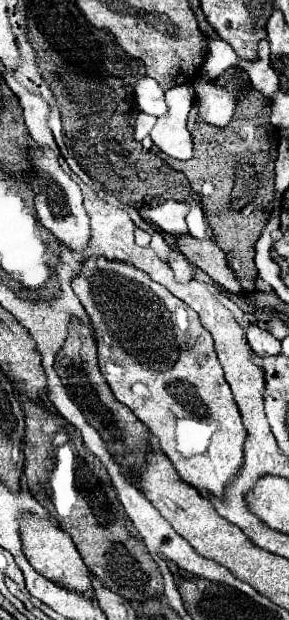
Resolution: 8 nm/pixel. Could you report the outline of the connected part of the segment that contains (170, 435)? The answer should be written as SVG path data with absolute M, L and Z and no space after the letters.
M106 259L86 261L82 265L82 275L72 279L72 289L90 315L96 331L100 371L116 399L130 407L130 411L150 429L162 453L172 461L186 483L224 499L228 483L244 465L244 441L248 433L218 363L214 341L202 327L196 311L174 297L166 287L148 279L140 269Z

